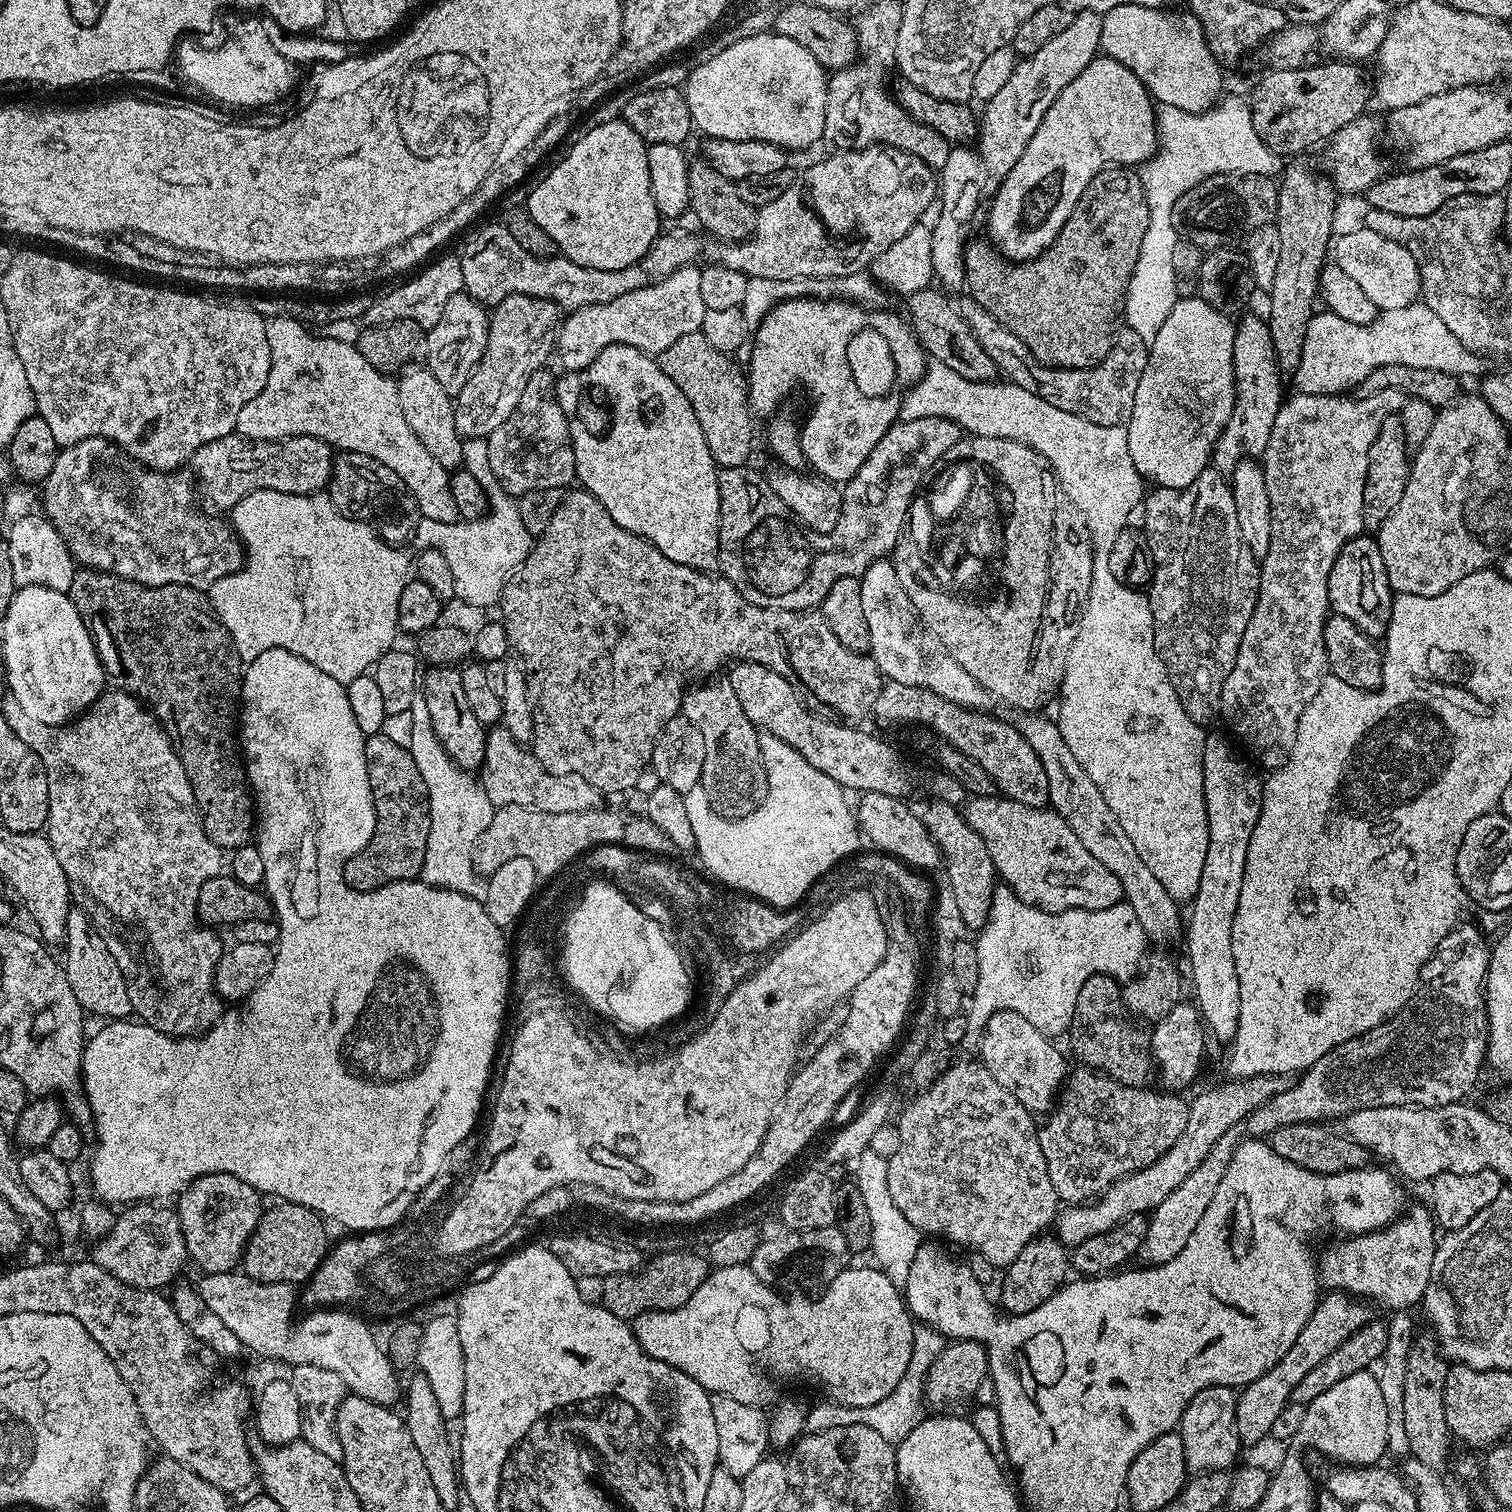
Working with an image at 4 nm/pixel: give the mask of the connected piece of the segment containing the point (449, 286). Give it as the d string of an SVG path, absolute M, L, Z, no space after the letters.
M459 255L443 256L433 259L427 267L417 271L411 278L392 286L397 286L397 288L390 289L385 296L378 297L365 310L364 316L362 315L363 323L375 326L377 324L393 324L399 320L413 320L425 330L432 328L438 322L438 318L442 318L442 310L446 310L446 302L450 302L450 298L454 298L464 291Z

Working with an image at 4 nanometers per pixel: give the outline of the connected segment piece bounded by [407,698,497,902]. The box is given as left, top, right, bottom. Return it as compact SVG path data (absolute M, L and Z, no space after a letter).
M423 698L414 700L411 713L407 750L414 758L414 766L418 766L418 774L422 774L422 782L426 782L430 806L430 838L426 840L426 858L419 879L435 888L454 890L483 902L488 882L476 871L474 850L482 834L486 834L486 826L490 826L497 807L490 802L481 781L477 777L475 780L471 771L459 768L450 754L446 754L438 734L434 732L434 722L430 720L430 710L426 710Z

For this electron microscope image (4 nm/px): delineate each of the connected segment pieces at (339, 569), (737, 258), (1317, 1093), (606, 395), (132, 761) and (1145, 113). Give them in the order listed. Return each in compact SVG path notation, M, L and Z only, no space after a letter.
M270 489L242 498L230 511L230 524L244 546L244 567L214 582L206 595L236 643L241 661L251 662L262 650L285 648L309 660L317 672L330 674L347 686L394 648L398 598L410 579L410 560L408 564L404 550L388 544L372 525L343 516L323 495L299 496Z
M872 144L859 150L836 150L825 160L812 164L797 175L786 194L774 198L756 213L756 225L750 236L737 244L721 247L719 263L747 277L794 279L796 277L837 277L865 271L906 230L925 219L924 211L933 207L938 196L938 180L933 169L909 152Z
M1461 922L1453 927L1450 934L1446 934L1446 938L1442 938L1442 942L1436 945L1436 952L1433 956L1429 956L1427 962L1420 970L1420 985L1417 987L1411 1000L1405 1003L1404 1007L1397 1011L1396 1015L1391 1017L1385 1024L1378 1024L1374 1030L1370 1030L1361 1036L1356 1035L1352 1040L1340 1044L1333 1051L1327 1052L1322 1058L1318 1058L1312 1064L1307 1065L1303 1069L1300 1081L1289 1085L1286 1091L1279 1092L1274 1098L1270 1098L1262 1106L1258 1106L1258 1110L1254 1110L1248 1119L1244 1121L1243 1131L1248 1132L1247 1135L1252 1138L1268 1138L1271 1137L1275 1128L1282 1126L1290 1126L1298 1122L1324 1122L1337 1118L1343 1118L1350 1115L1354 1110L1370 1110L1374 1106L1410 1106L1411 1108L1441 1108L1442 1106L1450 1106L1451 1104L1461 1103L1472 1092L1472 1087L1476 1084L1476 1079L1480 1076L1480 1071L1485 1071L1486 1061L1488 1058L1488 1011L1486 1010L1486 1002L1484 1001L1484 983L1488 977L1488 963L1492 958L1490 951L1490 940L1487 940L1478 929L1472 924Z
M611 344L606 346L606 350L602 350L602 354L598 354L598 358L594 358L594 362L590 362L590 366L586 366L577 372L564 372L556 382L556 397L562 406L562 410L568 419L570 426L570 434L572 435L572 445L574 446L574 462L576 463L576 480L581 484L583 491L594 494L594 498L598 498L598 502L602 502L602 506L606 506L606 514L610 514L610 518L614 518L614 522L618 522L618 526L622 526L626 530L630 530L635 536L640 536L644 540L648 540L661 552L666 554L666 558L670 558L670 562L678 562L682 566L690 566L697 568L699 572L711 573L713 569L719 565L719 478L718 465L716 460L710 454L710 446L706 446L706 438L702 434L702 426L698 426L698 418L694 418L694 410L690 410L690 402L686 402L686 394L682 394L682 390L678 390L678 386L674 386L674 382L670 382L670 378L666 378L666 374L661 370L659 363L649 353L638 350L634 346L626 346L625 344Z
M104 690L83 715L61 726L46 725L38 722L37 719L30 718L9 694L3 697L5 700L2 715L6 718L6 722L10 722L10 730L14 730L14 734L18 734L18 738L22 738L22 742L26 742L26 746L30 746L30 750L34 750L38 758L42 758L42 766L46 766L46 778L50 790L46 837L69 880L69 890L75 907L87 913L125 976L133 1013L143 1023L154 1026L154 1030L162 1034L173 1038L195 1038L209 1032L226 1011L225 1001L221 1000L219 994L216 993L216 967L226 951L226 944L220 941L220 936L216 933L219 931L215 927L205 926L198 915L198 905L202 900L204 883L210 878L221 875L223 868L220 867L223 864L225 867L226 860L220 848L210 842L206 836L204 823L194 798L194 790L190 786L190 778L186 778L186 770L174 750L172 739L158 723L152 709L147 707L145 701L139 696L134 696L131 692L111 691Z
M1103 54L1097 55L1086 70L1082 70L1082 74L1078 74L1078 78L1074 78L1074 82L1070 82L1058 98L1054 98L1054 106L1046 110L1046 118L1042 118L1038 130L1034 130L1034 138L1030 138L1026 150L1022 150L1022 158L1014 162L1014 170L1006 174L988 210L987 239L1009 262L1041 256L1054 238L1058 238L1078 198L1082 198L1082 190L1090 186L1090 178L1094 178L1094 174L1112 165L1143 165L1144 161L1151 160L1157 143L1156 108L1146 86L1129 68L1122 66L1122 62Z

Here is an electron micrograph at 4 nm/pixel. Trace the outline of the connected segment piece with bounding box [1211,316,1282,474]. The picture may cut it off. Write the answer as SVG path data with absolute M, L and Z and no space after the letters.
M1244 316L1238 320L1232 361L1236 375L1236 401L1222 434L1216 439L1216 449L1211 459L1216 471L1225 474L1230 474L1243 460L1263 457L1266 442L1270 442L1270 430L1274 430L1274 418L1278 418L1282 403L1282 373L1274 354L1274 342L1270 338L1267 319Z

